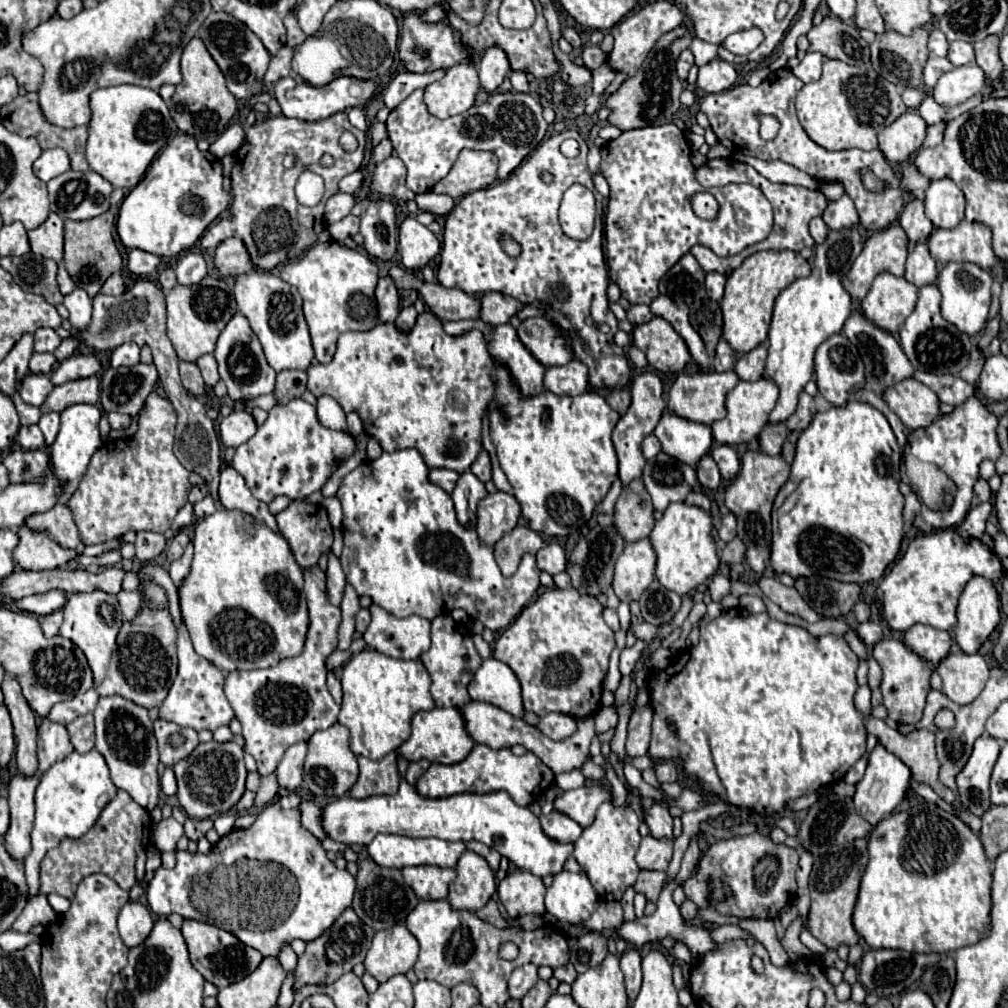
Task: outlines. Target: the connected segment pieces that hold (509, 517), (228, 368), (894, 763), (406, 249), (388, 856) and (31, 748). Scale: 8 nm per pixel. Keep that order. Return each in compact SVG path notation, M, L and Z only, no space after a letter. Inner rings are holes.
M502 491L484 497L476 511L476 533L480 543L494 545L502 535L510 533L520 517L520 503Z
M236 313L226 329L220 333L218 343L216 343L216 351L214 357L218 361L218 369L220 369L220 379L226 383L228 387L228 395L234 401L244 401L248 397L258 397L258 395L266 395L274 391L274 383L276 383L276 371L268 365L262 345L258 341L258 337L254 335L248 319L242 313Z
M876 745L868 757L866 773L864 773L862 781L856 785L854 807L856 807L858 815L872 825L876 825L882 817L890 815L894 811L894 807L904 801L904 795L908 789L908 779L910 779L910 769L896 755L886 751L882 745Z
M408 217L400 225L400 261L406 269L422 269L440 253L440 241L436 235Z
M378 833L368 845L368 855L380 867L408 867L408 865L438 865L456 867L464 853L462 841L444 841L438 837L412 839L404 835Z
M6 675L2 683L4 703L10 711L14 723L14 737L16 737L16 759L18 759L18 773L24 777L32 777L38 771L38 757L36 757L36 719L34 711L30 711L28 703L22 699L18 683Z

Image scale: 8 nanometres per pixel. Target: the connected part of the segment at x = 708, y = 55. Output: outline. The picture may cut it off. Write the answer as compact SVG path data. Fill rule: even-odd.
M698 37L692 39L692 43L690 43L690 51L694 53L696 65L706 65L706 63L710 63L712 59L718 57L718 53L716 53L718 47L712 45L712 43L706 43L706 41L698 39Z

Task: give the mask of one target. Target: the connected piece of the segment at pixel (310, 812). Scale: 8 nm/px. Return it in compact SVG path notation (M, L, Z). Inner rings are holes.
M302 801L299 806L301 812L301 823L310 831L314 837L324 839L322 827L318 827L318 807L312 801Z

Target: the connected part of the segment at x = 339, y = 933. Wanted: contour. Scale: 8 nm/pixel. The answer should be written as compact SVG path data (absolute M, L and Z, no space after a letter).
M346 909L330 929L326 929L318 939L310 941L304 955L298 959L296 965L296 985L294 989L302 987L302 983L318 983L318 985L330 985L334 983L334 979L338 979L340 975L344 975L346 971L352 971L352 967L356 963L362 963L370 945L372 945L372 937L374 937L374 929L364 925L358 915L354 913L354 909Z

